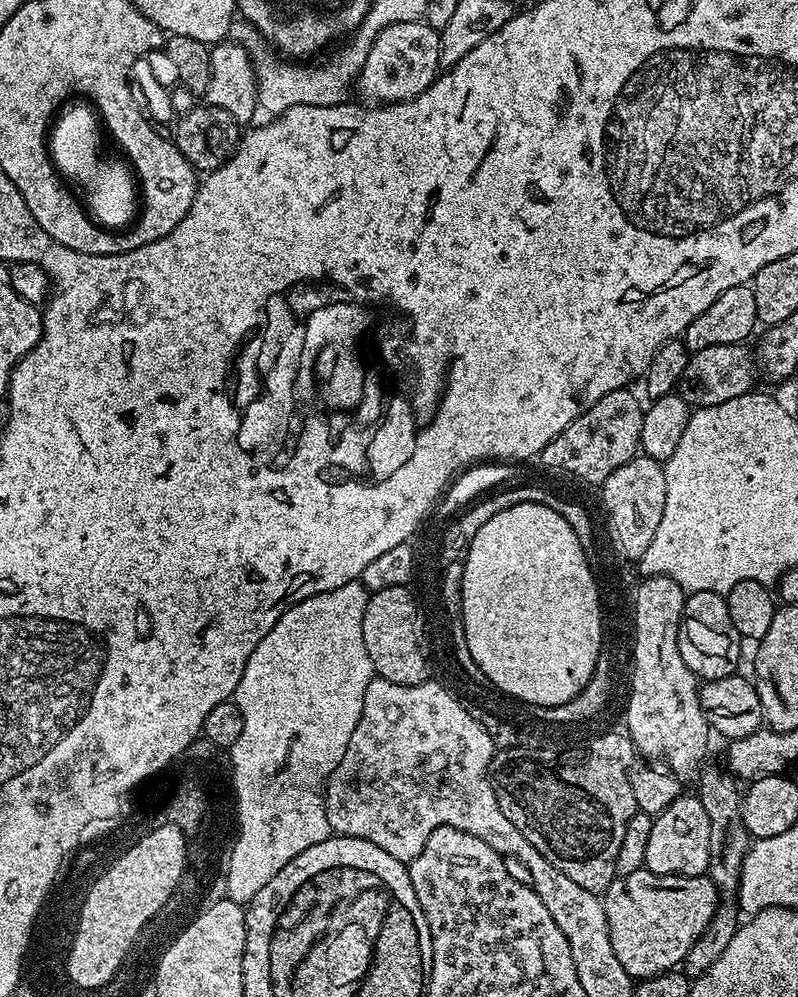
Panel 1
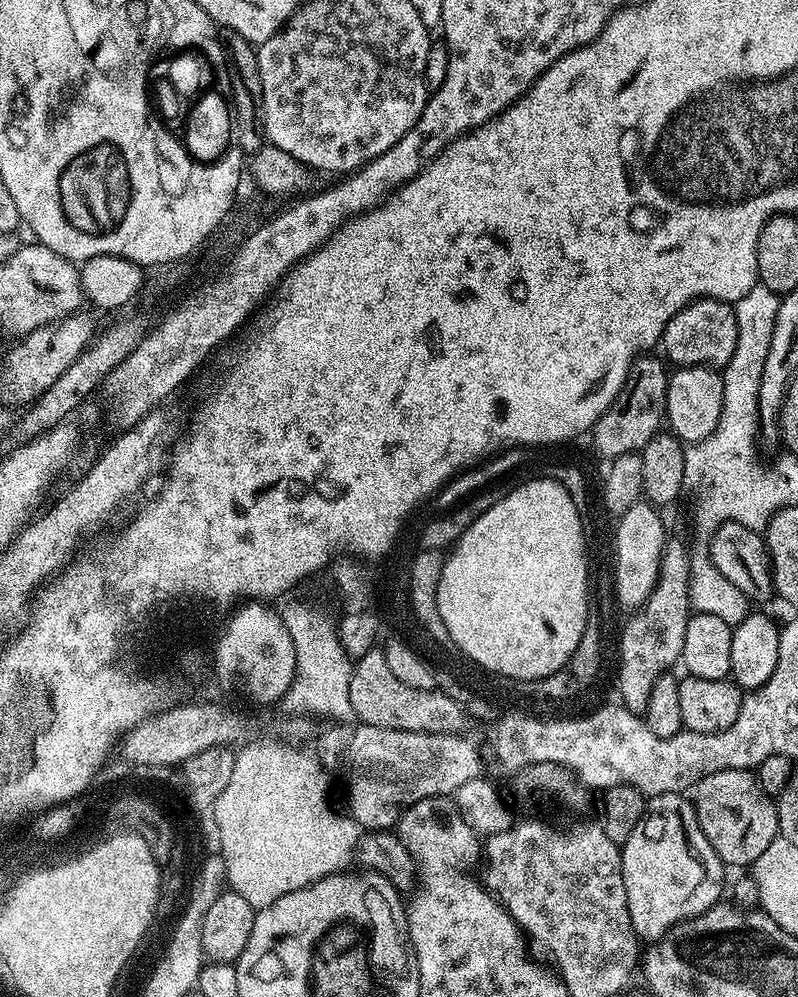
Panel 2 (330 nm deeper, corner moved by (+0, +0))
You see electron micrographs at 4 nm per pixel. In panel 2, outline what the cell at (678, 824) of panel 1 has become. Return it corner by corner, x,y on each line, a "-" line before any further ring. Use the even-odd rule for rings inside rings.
667,792
661,796
651,797
646,804
644,819
641,820
640,825
634,830
634,834
630,834
630,838
620,849
620,857
622,858
622,882
626,886
626,906
630,910
630,922
636,931
636,938
641,942
661,940
674,926
678,926
684,920
692,920
696,916
702,915
706,910
710,910
715,904
721,903
723,896
720,895
723,892
725,895
726,892
726,884
724,888
724,871
726,871
726,865
724,861
718,858
714,846
710,846
710,838
706,838
706,834
702,834
702,826
698,826
696,805
689,797
688,800
686,797
687,795
679,792

